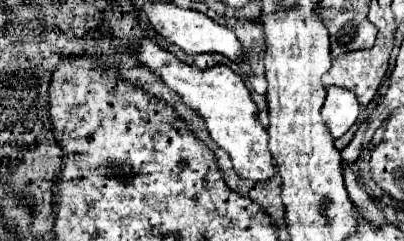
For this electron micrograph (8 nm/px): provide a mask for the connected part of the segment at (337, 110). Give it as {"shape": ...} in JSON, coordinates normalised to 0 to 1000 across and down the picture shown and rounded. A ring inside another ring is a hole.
{"shape":[[[837,357],[812,365],[812,398],[802,423],[802,506],[822,573],[842,573],[847,556],[856,556],[891,465],[896,440],[886,432],[876,382],[861,382]]]}

